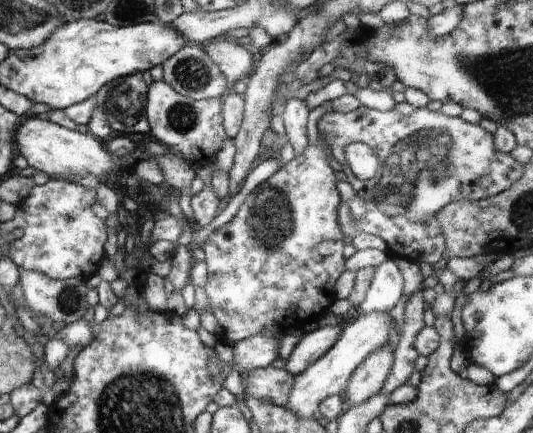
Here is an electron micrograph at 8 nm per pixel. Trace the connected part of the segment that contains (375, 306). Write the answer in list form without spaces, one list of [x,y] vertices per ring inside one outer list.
[[[394,259],[384,260],[373,269],[373,276],[359,305],[363,313],[389,312],[404,293],[404,278]]]

